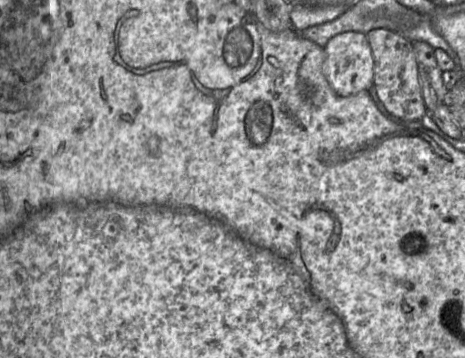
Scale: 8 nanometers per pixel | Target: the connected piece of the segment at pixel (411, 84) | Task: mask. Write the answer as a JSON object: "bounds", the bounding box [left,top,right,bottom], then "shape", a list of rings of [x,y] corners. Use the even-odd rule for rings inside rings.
{"bounds":[366,28,429,122],"shape":[[[383,28],[373,29],[366,35],[374,61],[373,85],[380,102],[388,113],[402,122],[421,121],[429,111],[424,104],[421,92],[413,42],[398,32]]]}

